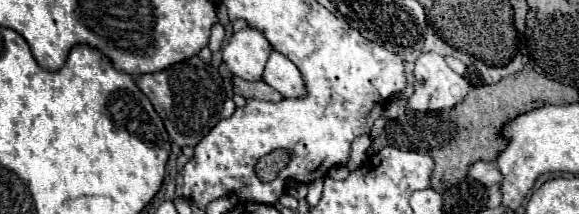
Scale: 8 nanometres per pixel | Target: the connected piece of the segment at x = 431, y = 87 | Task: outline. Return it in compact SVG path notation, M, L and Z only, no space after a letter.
M434 52L420 54L414 64L414 92L406 98L410 110L450 110L468 94L470 84L448 68Z

